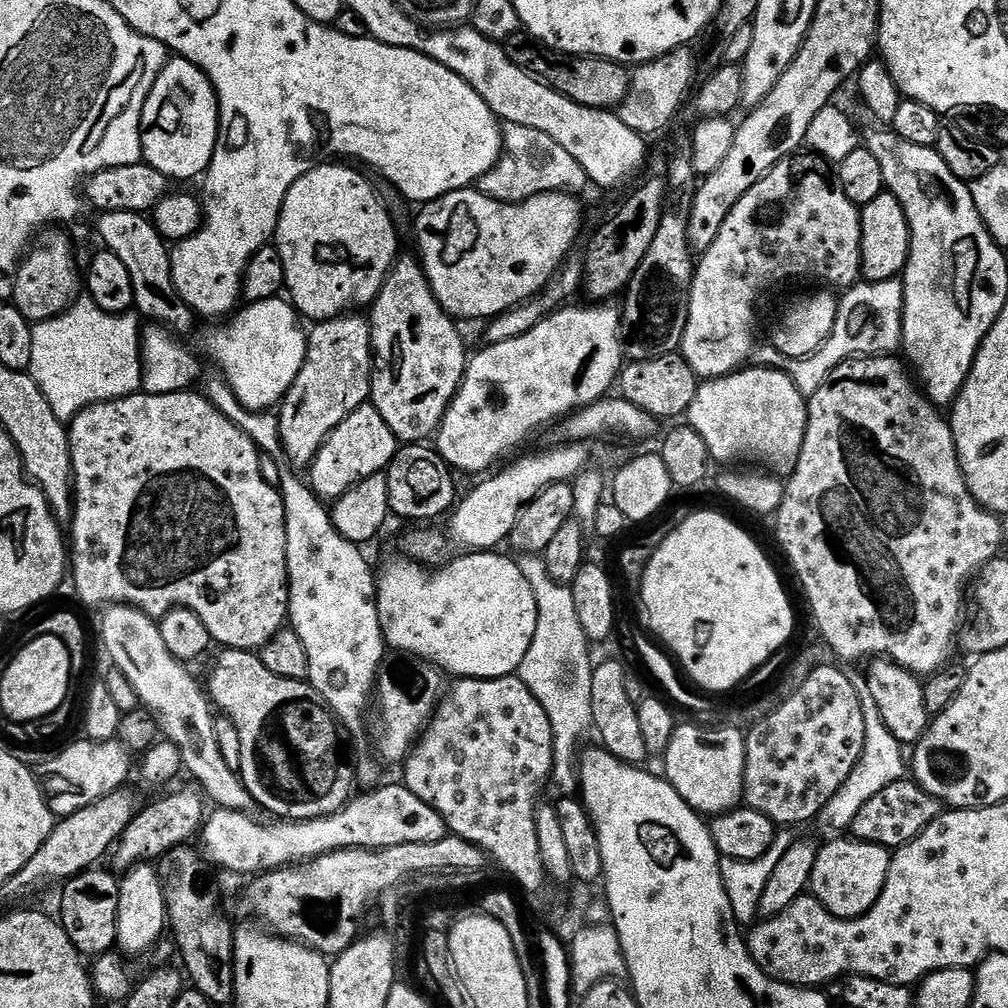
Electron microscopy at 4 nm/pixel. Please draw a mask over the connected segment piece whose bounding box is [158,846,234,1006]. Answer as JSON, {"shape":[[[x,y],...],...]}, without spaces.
{"shape":[[[181,846],[166,853],[158,864],[158,875],[164,885],[164,904],[168,907],[170,928],[176,931],[176,944],[184,959],[183,971],[192,979],[191,987],[208,999],[209,1005],[231,1005],[233,937],[222,928],[216,918],[216,896],[208,892],[200,877],[201,857],[192,846]]]}

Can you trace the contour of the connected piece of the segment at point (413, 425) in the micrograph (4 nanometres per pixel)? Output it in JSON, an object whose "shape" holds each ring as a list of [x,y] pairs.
{"shape":[[[403,258],[393,263],[380,293],[370,305],[370,337],[372,339],[372,355],[374,357],[370,369],[370,404],[382,418],[382,422],[396,436],[397,441],[416,444],[433,435],[440,427],[442,418],[456,397],[460,383],[464,377],[466,355],[464,356],[464,340],[456,333],[452,324],[447,324],[440,317],[440,308],[427,288],[427,283],[419,284],[412,276],[421,275],[419,263],[411,264]]]}

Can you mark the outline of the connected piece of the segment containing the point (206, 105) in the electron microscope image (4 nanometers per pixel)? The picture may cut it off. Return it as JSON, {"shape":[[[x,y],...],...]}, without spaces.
{"shape":[[[183,58],[173,59],[173,64],[168,64],[157,71],[152,89],[144,100],[140,111],[140,148],[144,151],[144,160],[153,168],[151,171],[157,177],[169,176],[172,180],[192,180],[203,177],[208,171],[208,163],[216,149],[216,134],[218,131],[218,109],[216,107],[216,94],[208,77],[196,65]]]}

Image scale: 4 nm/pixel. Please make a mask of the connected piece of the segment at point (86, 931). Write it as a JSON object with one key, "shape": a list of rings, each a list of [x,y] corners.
{"shape":[[[89,870],[70,879],[59,889],[60,913],[58,919],[68,935],[69,942],[81,957],[99,958],[109,955],[116,948],[116,914],[118,908],[117,881],[107,871]]]}

